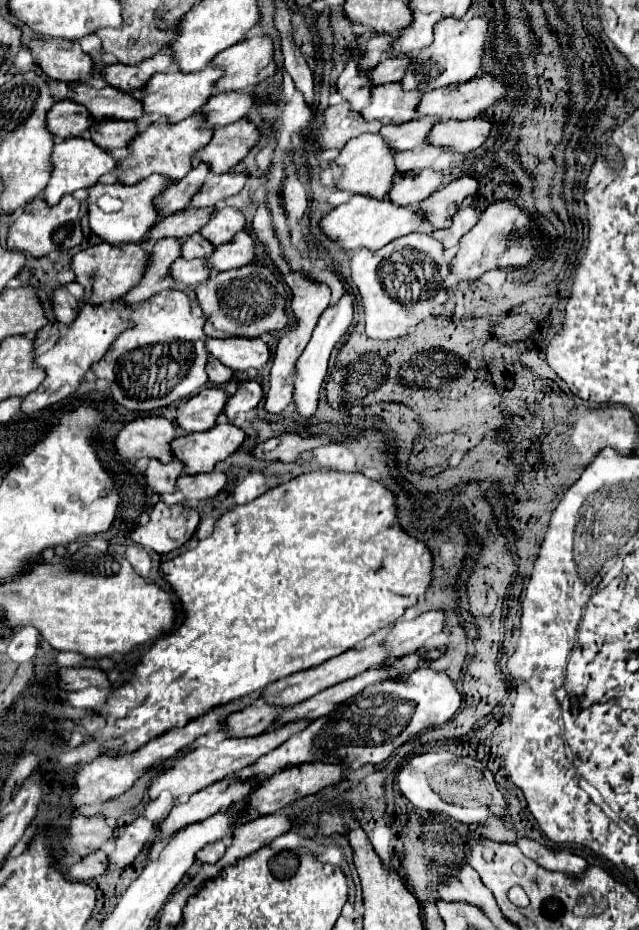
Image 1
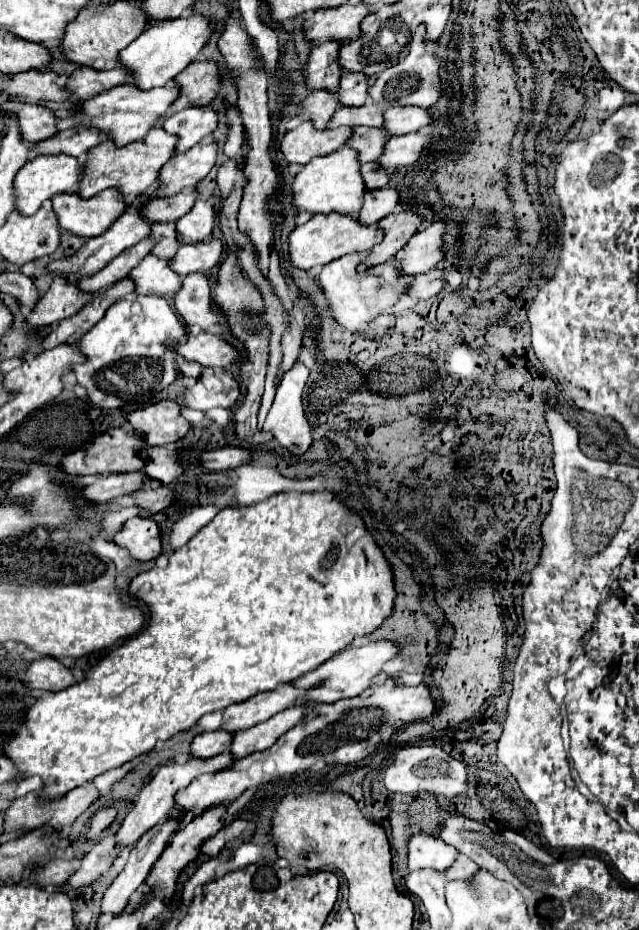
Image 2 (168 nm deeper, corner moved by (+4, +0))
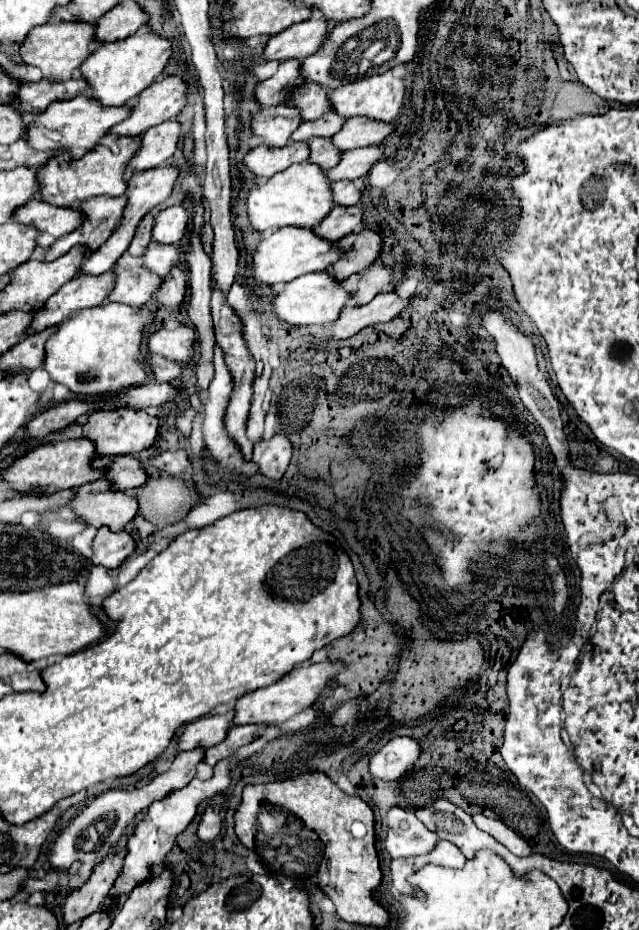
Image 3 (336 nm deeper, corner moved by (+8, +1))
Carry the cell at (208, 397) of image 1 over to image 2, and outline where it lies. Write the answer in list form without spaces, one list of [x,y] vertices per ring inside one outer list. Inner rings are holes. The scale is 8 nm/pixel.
[[[162,400],[146,408],[128,412],[124,418],[132,426],[132,432],[144,434],[144,444],[148,446],[166,446],[180,440],[190,424],[180,414],[180,404],[174,400]]]

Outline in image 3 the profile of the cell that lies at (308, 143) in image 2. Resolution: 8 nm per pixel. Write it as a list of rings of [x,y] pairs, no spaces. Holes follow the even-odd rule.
[[[294,141],[288,147],[254,147],[246,157],[244,165],[256,175],[256,177],[270,177],[278,171],[284,171],[286,167],[294,163],[308,161],[308,143],[306,141]]]

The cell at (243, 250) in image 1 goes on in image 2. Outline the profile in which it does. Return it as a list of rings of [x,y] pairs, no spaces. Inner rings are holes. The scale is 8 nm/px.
[[[206,238],[196,244],[182,244],[170,258],[170,268],[178,276],[186,276],[190,272],[208,272],[212,266],[218,264],[222,252],[224,244],[216,238]]]

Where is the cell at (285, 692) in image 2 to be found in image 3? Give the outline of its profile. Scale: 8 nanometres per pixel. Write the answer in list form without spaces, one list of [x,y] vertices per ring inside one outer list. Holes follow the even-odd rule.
[[[228,709],[226,713],[210,713],[184,727],[178,749],[186,751],[194,747],[212,747],[220,743],[224,735],[228,735],[232,725],[232,709]]]

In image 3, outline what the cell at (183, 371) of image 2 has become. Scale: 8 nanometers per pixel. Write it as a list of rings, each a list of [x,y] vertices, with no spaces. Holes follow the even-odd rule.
[[[160,355],[148,357],[148,365],[150,365],[152,373],[156,375],[156,383],[168,383],[168,381],[180,377],[180,373],[182,373],[182,367],[176,361],[164,359]]]

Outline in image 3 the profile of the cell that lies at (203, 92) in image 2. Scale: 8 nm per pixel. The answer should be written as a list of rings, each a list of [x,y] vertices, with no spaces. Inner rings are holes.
[[[166,75],[162,81],[152,83],[134,101],[132,115],[110,129],[114,135],[138,137],[146,129],[174,119],[184,107],[188,97],[188,83],[180,75]]]

